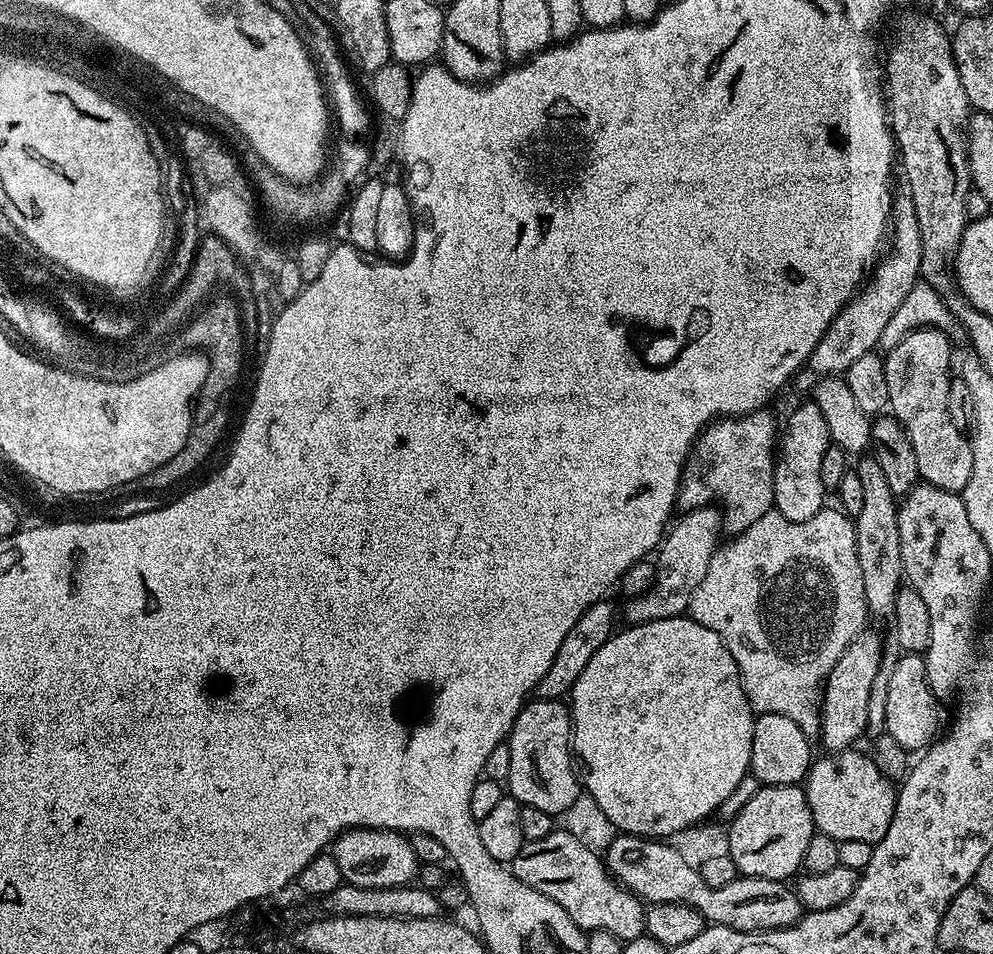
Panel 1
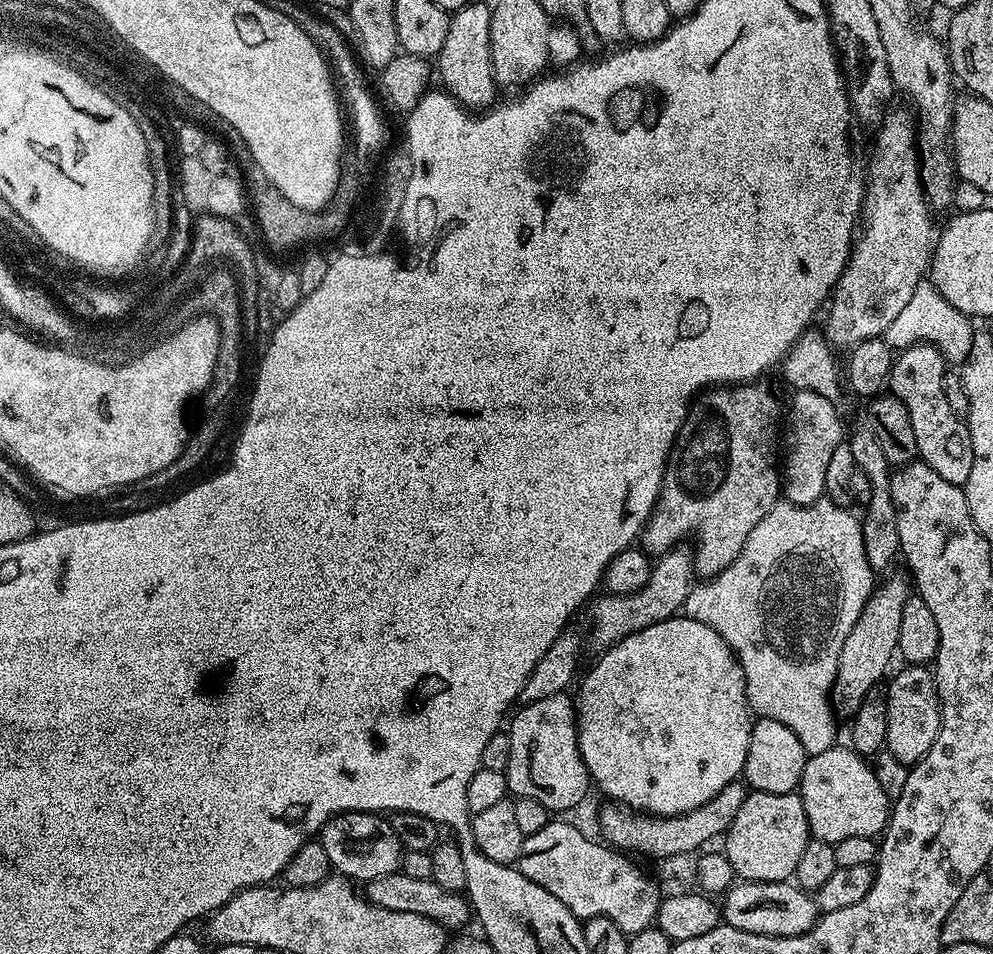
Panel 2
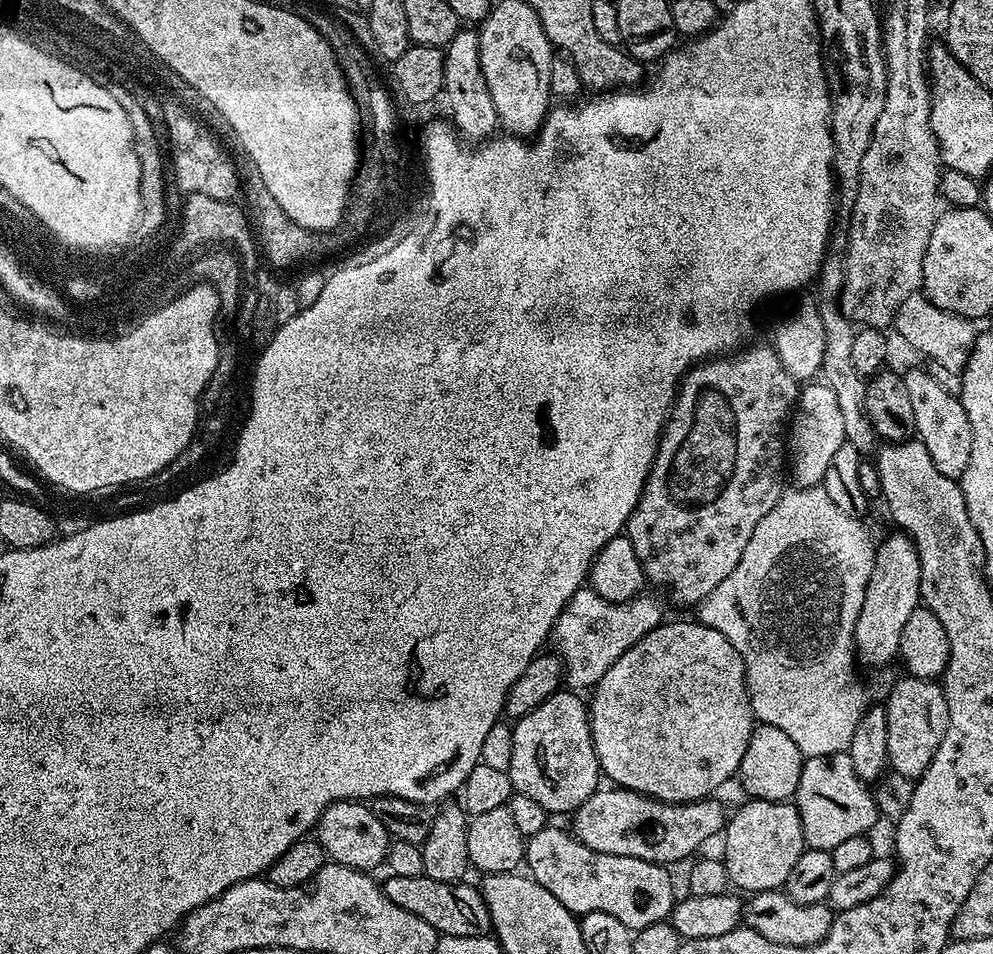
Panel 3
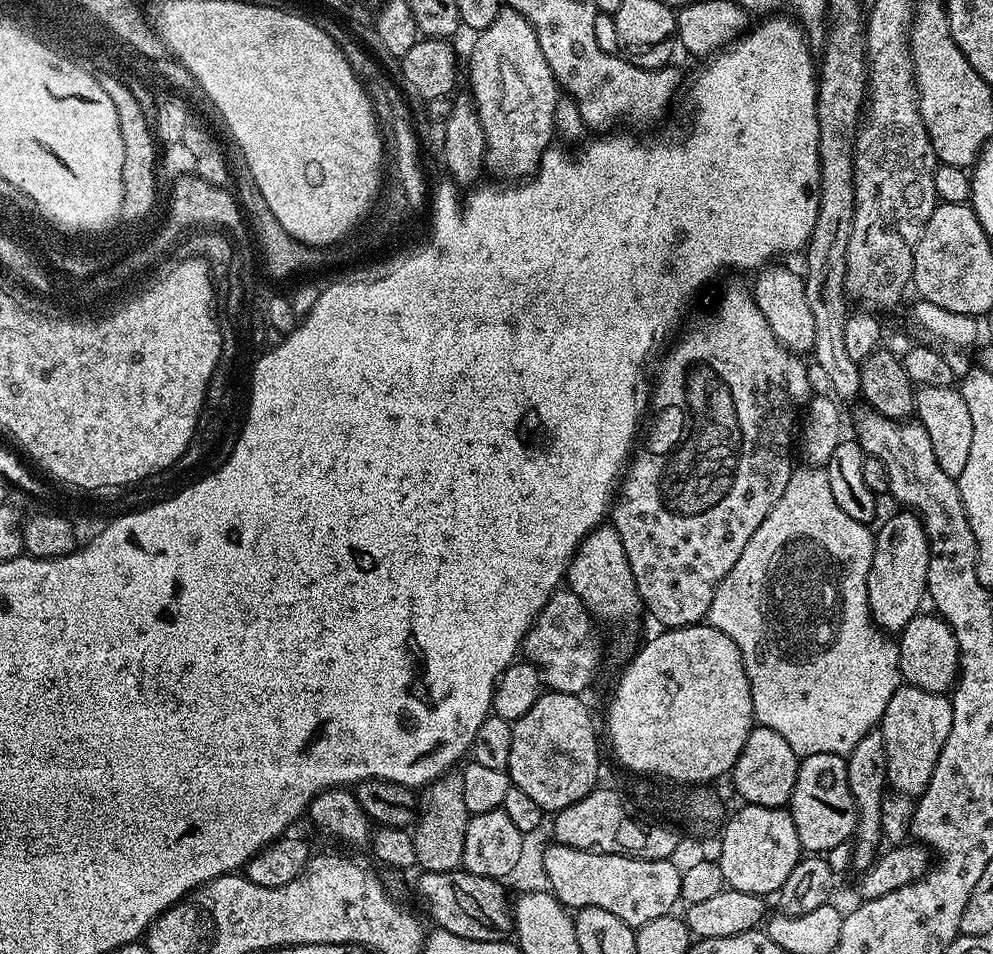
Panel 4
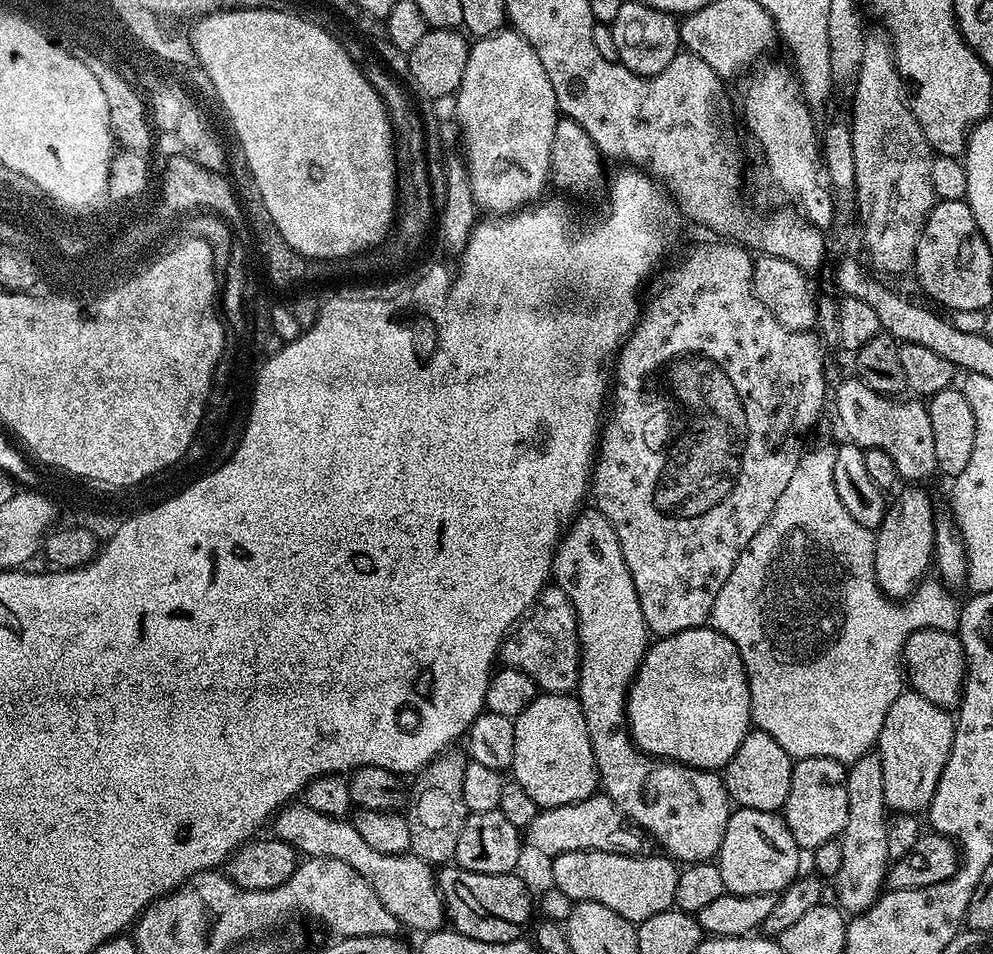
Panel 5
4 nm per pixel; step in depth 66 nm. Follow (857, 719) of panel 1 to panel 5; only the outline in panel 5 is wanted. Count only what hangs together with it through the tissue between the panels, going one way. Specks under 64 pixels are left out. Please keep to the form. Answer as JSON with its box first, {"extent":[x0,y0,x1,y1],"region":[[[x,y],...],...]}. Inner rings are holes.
{"extent":[874,486,938,598],"region":[[[908,486],[897,504],[893,503],[884,515],[884,521],[875,529],[874,570],[876,581],[889,598],[907,598],[916,585],[929,575],[928,564],[933,563],[936,550],[938,517],[932,509],[932,500],[918,486]]]}

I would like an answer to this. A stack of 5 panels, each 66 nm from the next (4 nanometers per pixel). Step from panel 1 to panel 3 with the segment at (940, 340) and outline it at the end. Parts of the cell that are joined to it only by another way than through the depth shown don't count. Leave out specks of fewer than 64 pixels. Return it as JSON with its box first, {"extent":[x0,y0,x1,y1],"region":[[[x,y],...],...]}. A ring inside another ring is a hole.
{"extent":[903,367,972,481],"region":[[[923,367],[912,368],[909,372],[905,371],[903,378],[906,382],[906,390],[910,394],[910,403],[912,403],[914,409],[916,436],[926,446],[926,451],[930,453],[934,466],[938,466],[938,470],[942,474],[946,474],[946,478],[959,481],[960,476],[966,474],[966,466],[970,466],[970,450],[972,449],[972,427],[962,402],[946,390],[942,390],[942,386],[938,386],[938,382],[934,382],[932,375]]]}

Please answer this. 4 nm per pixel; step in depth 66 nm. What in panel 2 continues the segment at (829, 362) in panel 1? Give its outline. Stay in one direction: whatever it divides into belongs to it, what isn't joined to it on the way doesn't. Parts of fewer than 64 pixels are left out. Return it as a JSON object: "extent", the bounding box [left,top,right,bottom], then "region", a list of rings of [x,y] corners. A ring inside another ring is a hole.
{"extent":[822,115,934,350],"region":[[[889,115],[887,119],[879,125],[878,131],[880,133],[876,136],[876,145],[872,148],[872,161],[866,164],[866,207],[862,212],[862,227],[859,229],[858,235],[855,237],[852,245],[852,255],[848,257],[848,264],[844,267],[843,274],[840,275],[840,280],[837,282],[830,297],[830,303],[827,305],[826,313],[828,317],[824,320],[822,331],[824,337],[832,345],[833,349],[851,350],[857,344],[866,342],[875,336],[883,337],[887,327],[890,326],[894,318],[905,309],[906,302],[913,297],[915,287],[925,279],[926,273],[929,271],[932,263],[932,250],[934,247],[934,230],[932,234],[932,216],[934,216],[933,209],[928,206],[928,199],[924,197],[924,183],[920,177],[920,149],[918,147],[918,132],[915,127],[912,128],[900,116]]]}

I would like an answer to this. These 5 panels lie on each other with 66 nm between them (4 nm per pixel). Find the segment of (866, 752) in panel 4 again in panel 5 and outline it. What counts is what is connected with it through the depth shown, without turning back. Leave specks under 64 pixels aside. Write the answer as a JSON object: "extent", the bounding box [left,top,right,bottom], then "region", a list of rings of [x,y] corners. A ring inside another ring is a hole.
{"extent":[834,754,890,914],"region":[[[869,754],[858,758],[847,769],[846,802],[848,817],[846,826],[838,837],[842,850],[842,866],[834,878],[839,907],[848,914],[868,911],[879,900],[886,888],[890,857],[887,852],[887,826],[890,809],[884,802],[882,786],[882,762],[879,755]]]}

